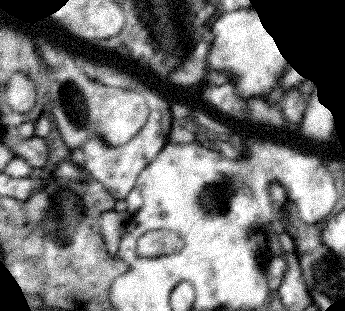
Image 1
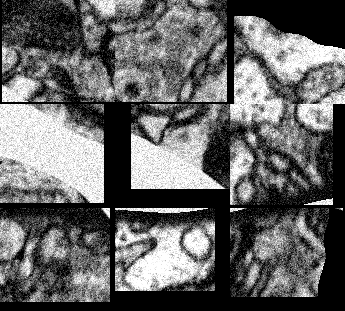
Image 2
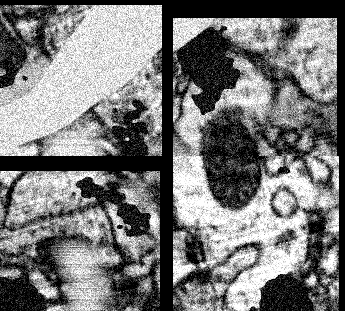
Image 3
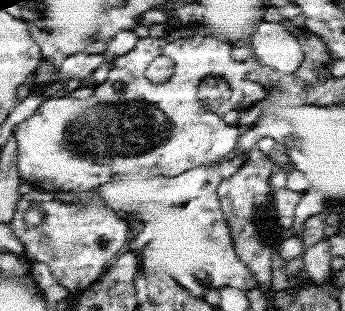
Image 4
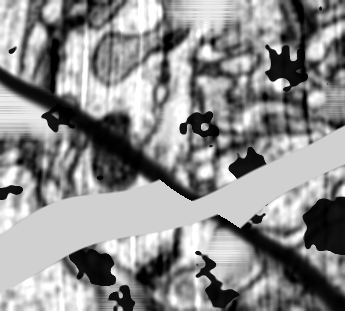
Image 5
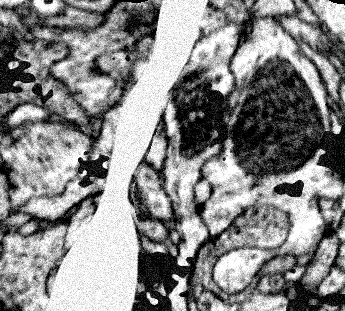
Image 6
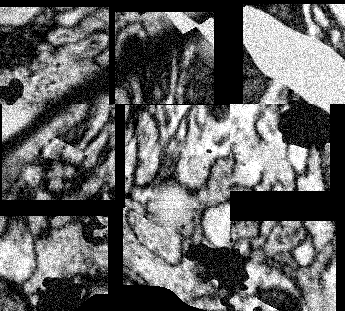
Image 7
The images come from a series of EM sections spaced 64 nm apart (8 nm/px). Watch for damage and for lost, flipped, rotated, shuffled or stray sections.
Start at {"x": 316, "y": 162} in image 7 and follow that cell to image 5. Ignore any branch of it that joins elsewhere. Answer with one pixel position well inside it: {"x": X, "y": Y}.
{"x": 36, "y": 40}

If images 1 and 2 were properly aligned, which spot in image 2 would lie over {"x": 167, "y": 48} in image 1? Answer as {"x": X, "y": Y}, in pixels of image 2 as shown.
{"x": 57, "y": 42}

